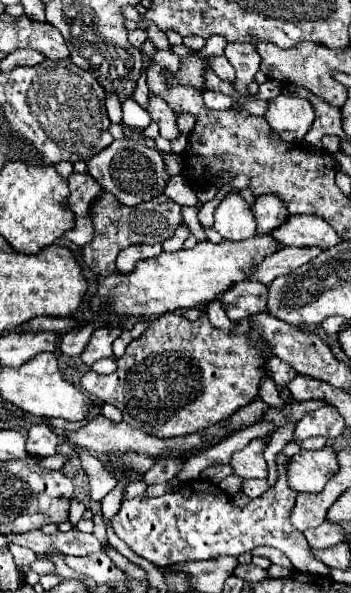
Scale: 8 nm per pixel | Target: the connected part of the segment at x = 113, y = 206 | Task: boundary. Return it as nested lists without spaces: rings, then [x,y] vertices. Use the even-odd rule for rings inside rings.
[[[102,191],[90,207],[90,217],[94,223],[94,239],[90,241],[90,245],[82,247],[82,259],[94,275],[104,275],[104,277],[116,271],[114,261],[122,249],[134,243],[162,243],[168,237],[172,237],[176,227],[182,223],[180,205],[168,199],[164,193],[156,195],[154,199],[138,207],[126,207],[112,193]]]

